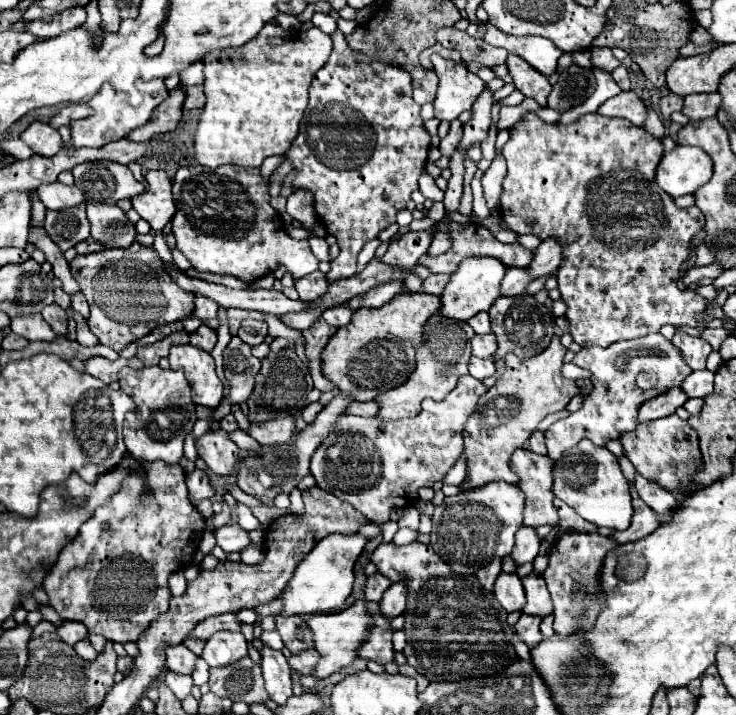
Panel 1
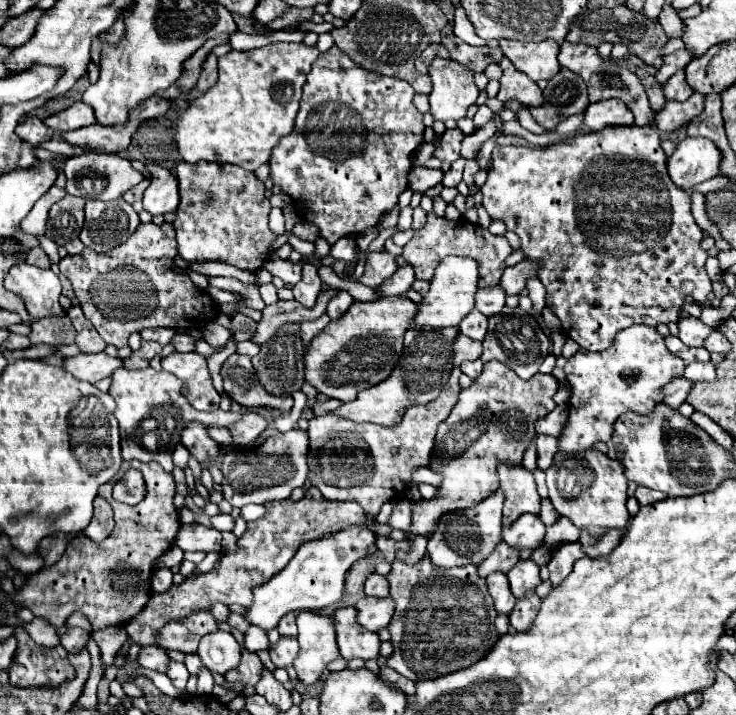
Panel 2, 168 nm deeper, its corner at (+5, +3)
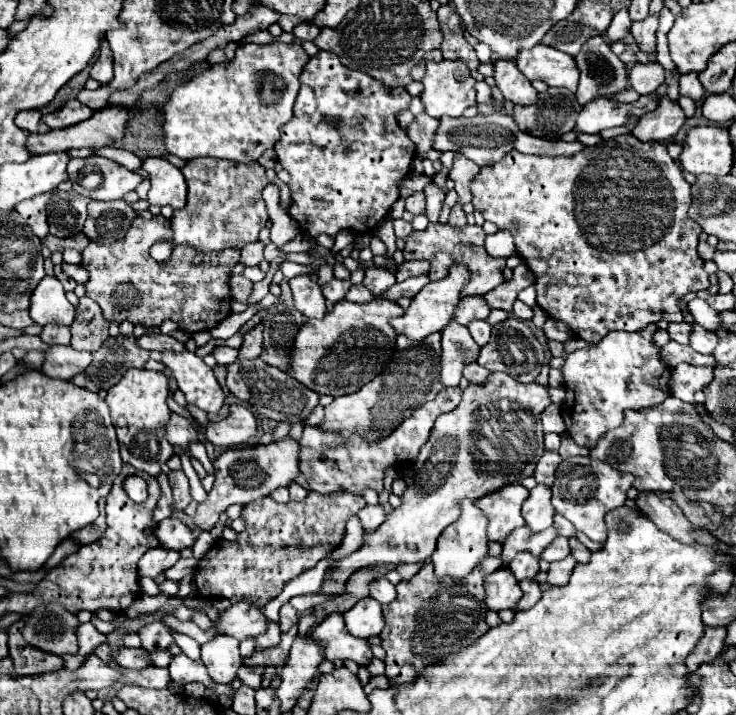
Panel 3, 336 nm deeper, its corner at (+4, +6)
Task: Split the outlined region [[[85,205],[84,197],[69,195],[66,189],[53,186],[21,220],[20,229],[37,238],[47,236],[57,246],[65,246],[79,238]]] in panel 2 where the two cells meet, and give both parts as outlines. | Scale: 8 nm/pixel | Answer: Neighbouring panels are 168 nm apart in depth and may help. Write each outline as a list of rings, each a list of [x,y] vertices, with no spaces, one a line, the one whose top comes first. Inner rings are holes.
[[[58,186],[51,187],[45,195],[42,195],[37,200],[35,206],[31,208],[31,212],[24,217],[24,220],[21,220],[20,229],[37,238],[44,236],[48,214],[52,205],[67,194],[64,188],[61,189]]]
[[[65,195],[52,205],[44,236],[52,239],[57,246],[65,246],[72,239],[78,239],[84,225],[84,206],[86,199],[73,195]]]

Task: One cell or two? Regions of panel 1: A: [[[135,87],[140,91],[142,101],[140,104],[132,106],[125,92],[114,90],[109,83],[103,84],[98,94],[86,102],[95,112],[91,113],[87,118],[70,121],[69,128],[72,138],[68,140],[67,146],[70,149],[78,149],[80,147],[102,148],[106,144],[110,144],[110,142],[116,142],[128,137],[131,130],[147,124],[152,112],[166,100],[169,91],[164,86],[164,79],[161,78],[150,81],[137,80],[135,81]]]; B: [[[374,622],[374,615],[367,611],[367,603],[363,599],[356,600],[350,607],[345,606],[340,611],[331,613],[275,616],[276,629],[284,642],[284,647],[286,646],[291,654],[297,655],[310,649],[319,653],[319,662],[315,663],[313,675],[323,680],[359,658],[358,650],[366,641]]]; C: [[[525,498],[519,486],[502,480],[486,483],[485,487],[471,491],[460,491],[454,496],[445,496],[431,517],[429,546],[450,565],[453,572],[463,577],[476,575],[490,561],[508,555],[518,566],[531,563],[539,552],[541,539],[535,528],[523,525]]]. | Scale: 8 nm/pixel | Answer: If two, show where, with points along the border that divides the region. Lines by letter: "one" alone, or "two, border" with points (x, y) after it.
A: one
B: two, border (306, 616), (305, 623), (313, 634), (314, 649)
C: two, border (523, 527), (514, 535), (510, 554)

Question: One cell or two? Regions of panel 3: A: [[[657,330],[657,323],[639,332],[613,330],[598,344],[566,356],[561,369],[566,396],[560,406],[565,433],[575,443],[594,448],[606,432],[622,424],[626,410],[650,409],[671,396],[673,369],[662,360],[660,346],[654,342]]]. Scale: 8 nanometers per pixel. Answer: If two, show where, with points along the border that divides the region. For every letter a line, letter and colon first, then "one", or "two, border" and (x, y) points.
A: one

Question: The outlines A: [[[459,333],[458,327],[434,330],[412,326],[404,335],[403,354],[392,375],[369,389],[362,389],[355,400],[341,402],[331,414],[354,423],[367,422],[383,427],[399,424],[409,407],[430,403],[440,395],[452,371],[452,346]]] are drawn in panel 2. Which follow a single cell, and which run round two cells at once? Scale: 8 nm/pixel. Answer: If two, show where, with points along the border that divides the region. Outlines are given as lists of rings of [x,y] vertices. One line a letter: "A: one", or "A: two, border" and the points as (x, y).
A: one

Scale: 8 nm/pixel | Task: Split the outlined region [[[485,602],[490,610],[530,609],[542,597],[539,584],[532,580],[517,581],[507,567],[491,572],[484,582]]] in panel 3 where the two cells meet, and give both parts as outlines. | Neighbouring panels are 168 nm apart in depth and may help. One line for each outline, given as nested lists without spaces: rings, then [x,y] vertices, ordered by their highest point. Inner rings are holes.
[[[500,567],[491,572],[485,579],[484,588],[486,605],[496,612],[515,609],[516,603],[523,596],[519,581],[507,567]]]
[[[534,579],[519,581],[519,588],[522,590],[523,596],[516,603],[515,611],[530,609],[543,594],[539,584]]]

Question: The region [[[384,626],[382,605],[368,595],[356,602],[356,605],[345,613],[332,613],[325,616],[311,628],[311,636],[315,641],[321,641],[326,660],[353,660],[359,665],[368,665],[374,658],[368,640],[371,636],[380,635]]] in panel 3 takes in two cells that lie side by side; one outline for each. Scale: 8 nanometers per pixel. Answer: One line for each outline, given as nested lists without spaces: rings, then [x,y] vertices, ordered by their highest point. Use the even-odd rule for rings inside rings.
[[[369,595],[356,602],[355,606],[343,613],[343,616],[346,629],[354,637],[365,640],[369,640],[371,636],[380,635],[385,626],[382,605]]]
[[[332,613],[311,628],[311,636],[321,641],[326,660],[353,660],[359,665],[368,665],[372,650],[368,640],[354,637],[346,629],[343,613]]]

